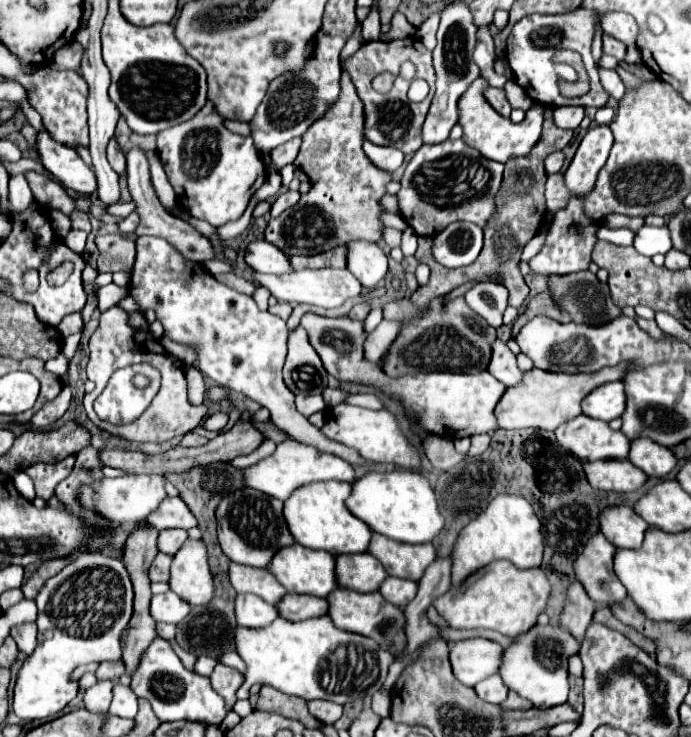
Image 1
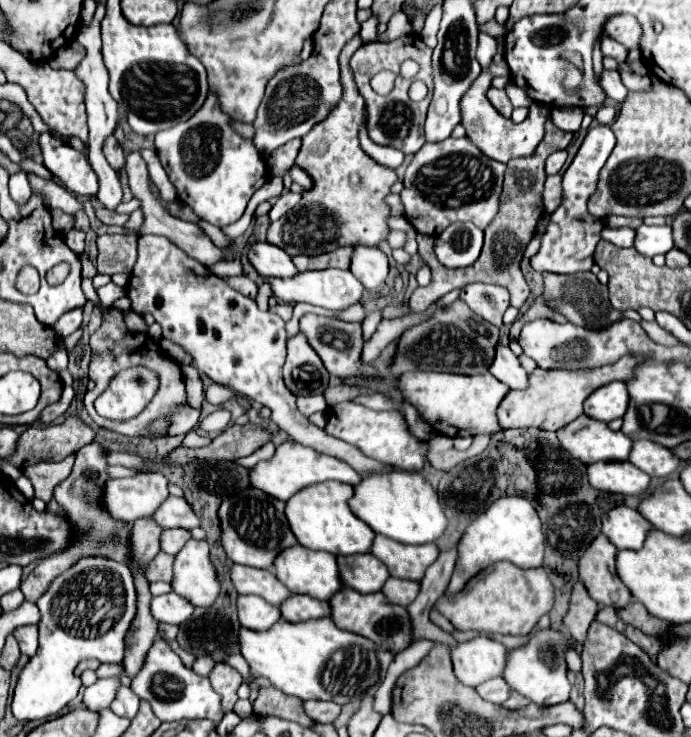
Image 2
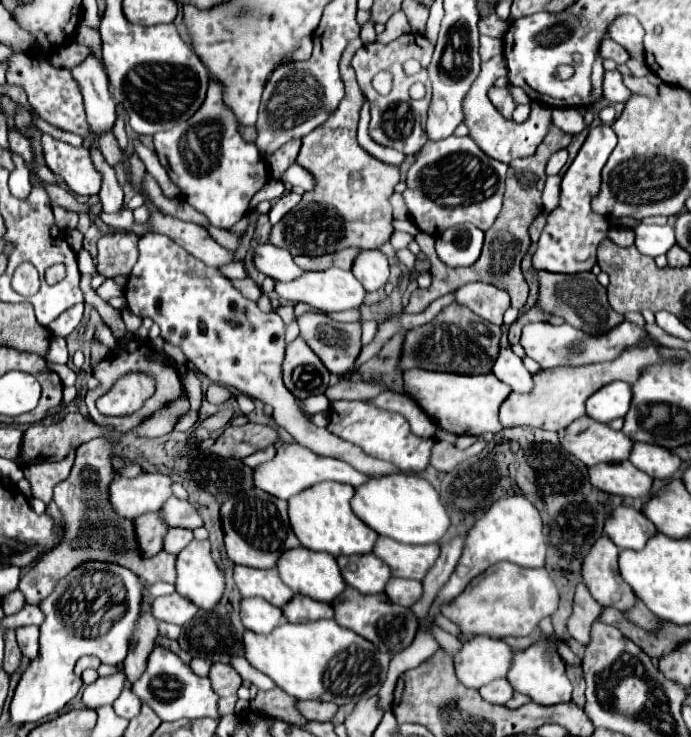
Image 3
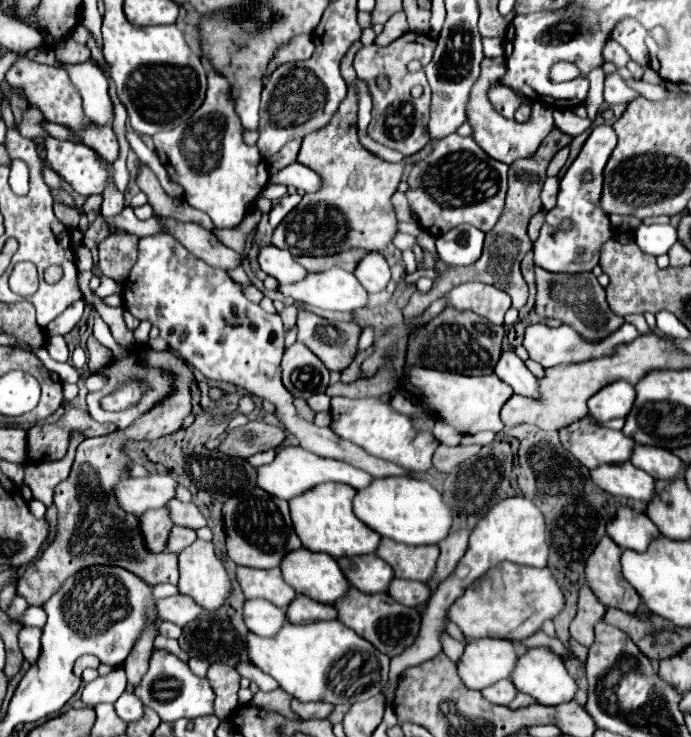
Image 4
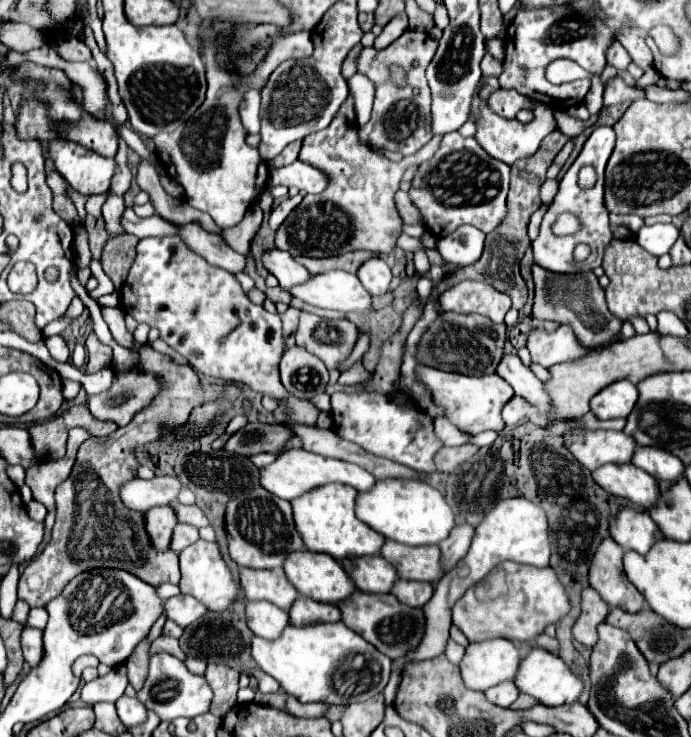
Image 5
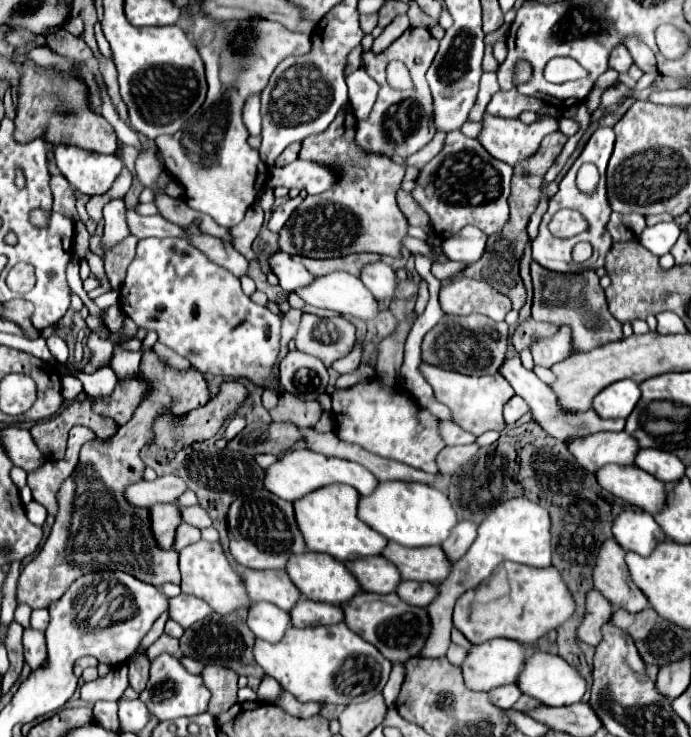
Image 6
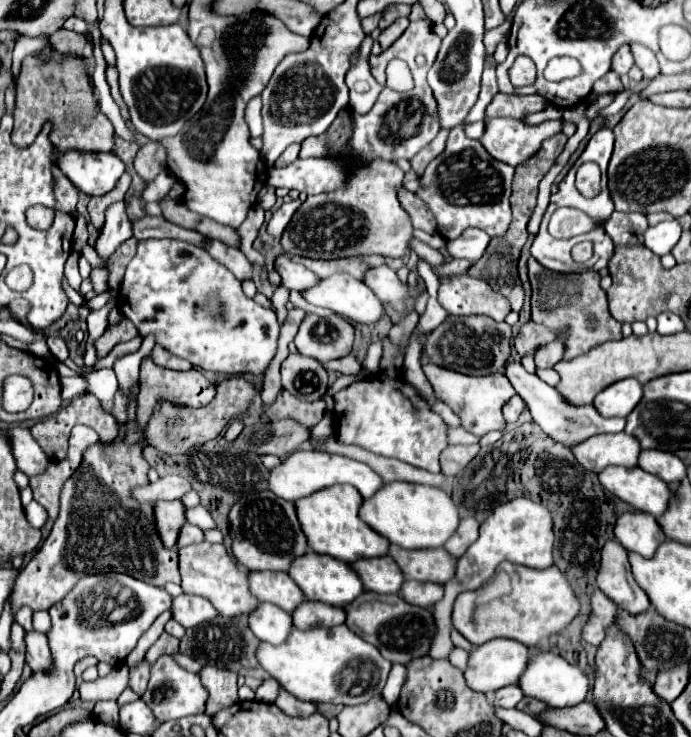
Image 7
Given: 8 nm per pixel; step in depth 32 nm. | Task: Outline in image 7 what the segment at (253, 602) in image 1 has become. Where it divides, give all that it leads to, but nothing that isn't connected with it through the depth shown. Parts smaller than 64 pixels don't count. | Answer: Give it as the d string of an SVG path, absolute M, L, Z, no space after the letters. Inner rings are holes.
M260 602L256 606L256 612L248 616L248 624L258 640L264 640L270 644L282 644L288 638L290 630L294 628L292 616L268 602Z

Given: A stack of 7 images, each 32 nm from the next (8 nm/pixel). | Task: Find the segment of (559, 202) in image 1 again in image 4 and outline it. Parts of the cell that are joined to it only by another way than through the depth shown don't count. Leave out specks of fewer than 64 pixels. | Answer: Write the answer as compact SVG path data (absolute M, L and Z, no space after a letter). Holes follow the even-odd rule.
M554 176L554 178L548 178L544 182L544 188L542 188L542 204L546 210L550 210L552 206L556 206L556 196L558 196L558 184L560 184L560 178Z

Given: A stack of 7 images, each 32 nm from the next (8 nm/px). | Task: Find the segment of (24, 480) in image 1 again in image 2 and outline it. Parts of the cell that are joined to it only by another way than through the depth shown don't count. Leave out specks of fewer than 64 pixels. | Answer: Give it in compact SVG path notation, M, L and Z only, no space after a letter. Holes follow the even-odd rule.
M22 474L20 478L16 478L16 480L14 480L14 484L16 484L16 488L18 488L18 490L20 490L20 492L28 498L28 500L32 500L32 498L34 498L34 488L32 488L32 482L30 482L24 474Z

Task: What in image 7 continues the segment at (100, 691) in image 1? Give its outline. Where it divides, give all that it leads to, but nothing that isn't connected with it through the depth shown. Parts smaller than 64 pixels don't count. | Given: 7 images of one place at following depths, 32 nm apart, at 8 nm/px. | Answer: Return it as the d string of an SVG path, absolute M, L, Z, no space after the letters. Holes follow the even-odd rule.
M116 664L108 676L98 678L94 682L82 682L78 690L82 700L98 702L98 700L118 700L118 696L126 686L128 686L128 666Z

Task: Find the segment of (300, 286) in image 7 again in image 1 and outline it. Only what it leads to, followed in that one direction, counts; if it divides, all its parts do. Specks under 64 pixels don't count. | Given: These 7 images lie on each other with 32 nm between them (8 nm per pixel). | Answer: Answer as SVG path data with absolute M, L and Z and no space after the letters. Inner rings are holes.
M252 240L246 246L244 260L250 268L264 274L286 274L292 270L284 252L266 240Z

